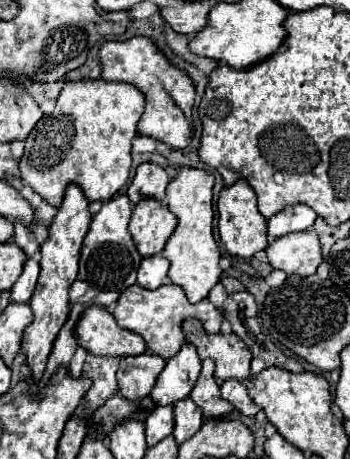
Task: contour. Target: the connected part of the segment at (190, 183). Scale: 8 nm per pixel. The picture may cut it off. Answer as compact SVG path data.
M179 169L179 175L167 187L167 205L177 215L177 227L169 241L163 247L163 257L169 259L169 279L183 287L187 299L191 303L199 303L207 299L209 291L219 283L221 269L219 269L219 247L213 239L213 207L211 207L211 189L213 189L213 175L201 169Z

